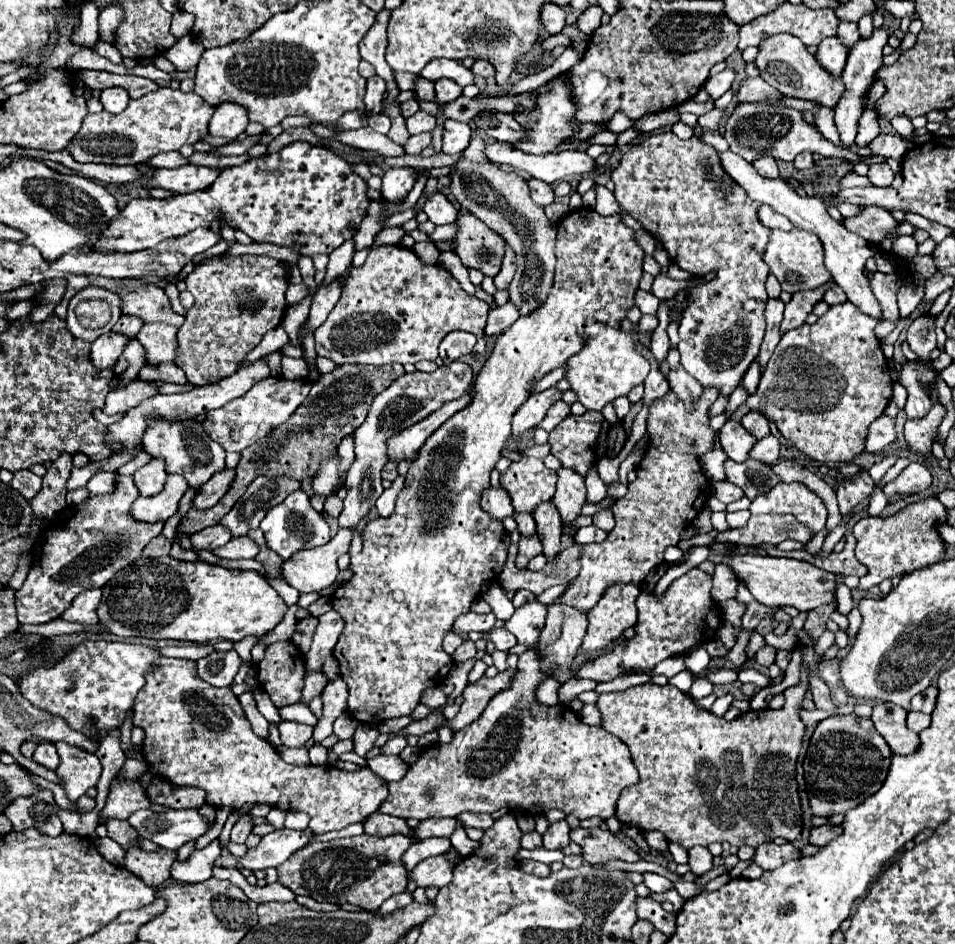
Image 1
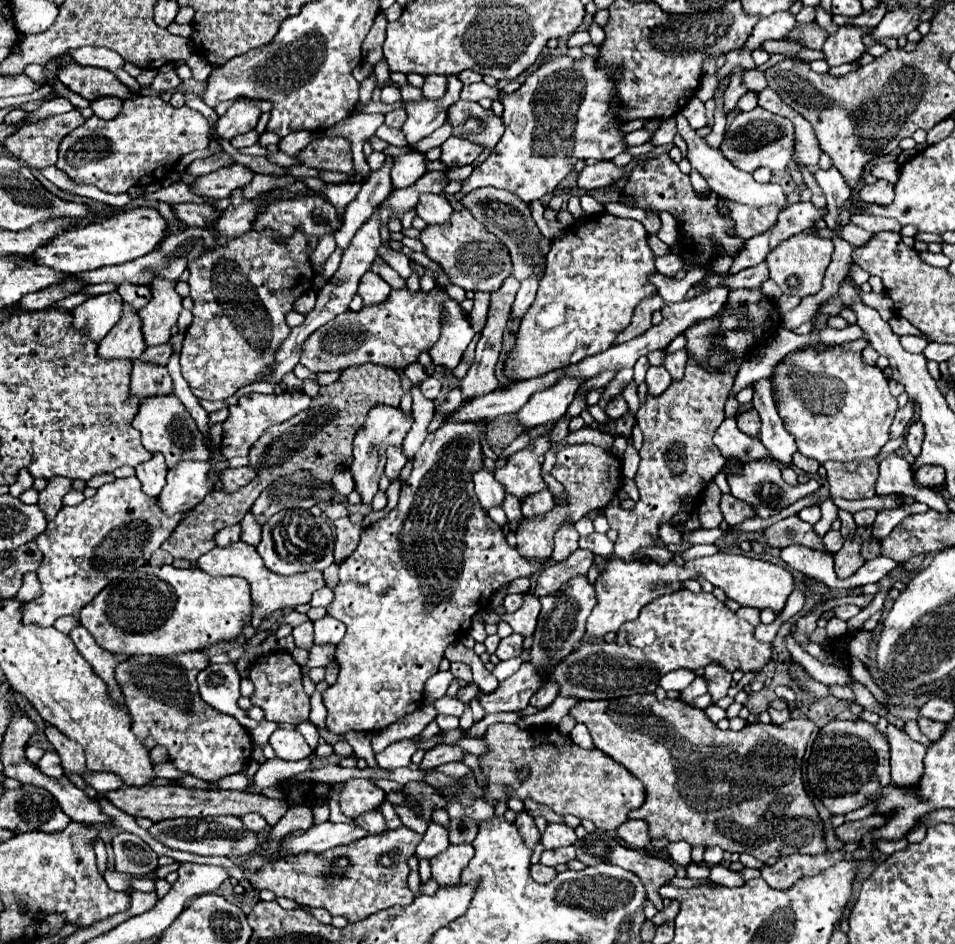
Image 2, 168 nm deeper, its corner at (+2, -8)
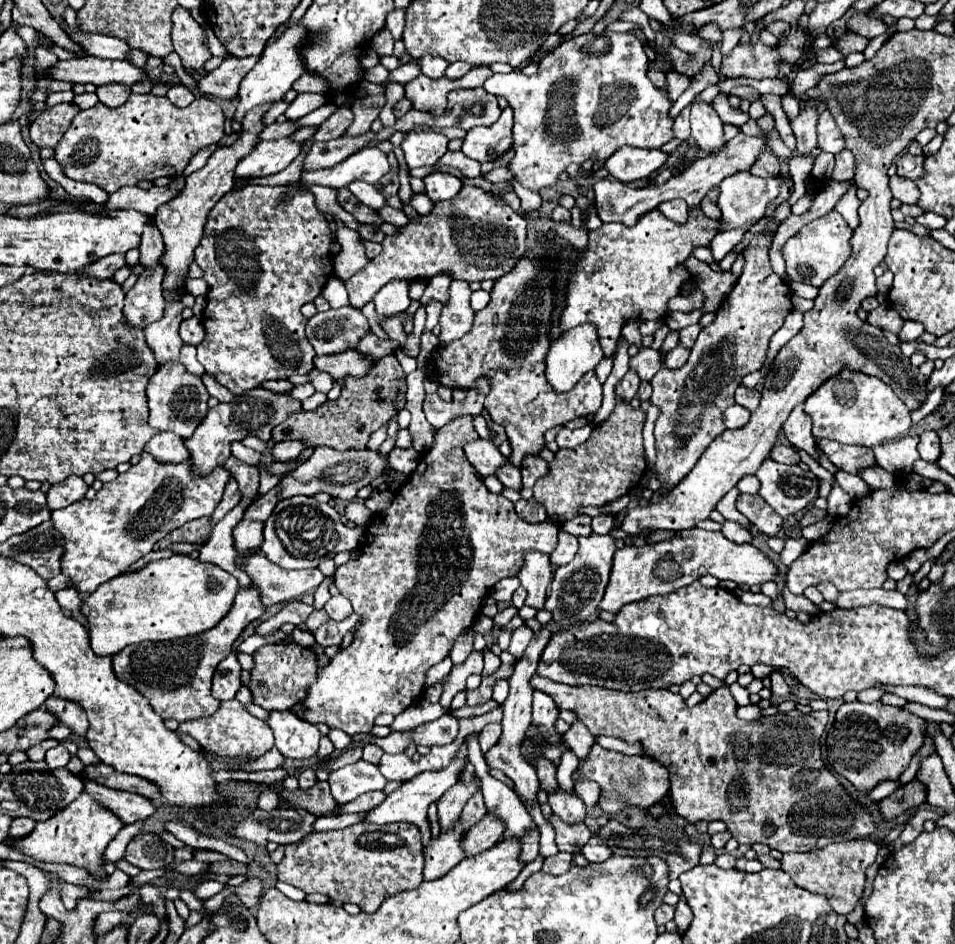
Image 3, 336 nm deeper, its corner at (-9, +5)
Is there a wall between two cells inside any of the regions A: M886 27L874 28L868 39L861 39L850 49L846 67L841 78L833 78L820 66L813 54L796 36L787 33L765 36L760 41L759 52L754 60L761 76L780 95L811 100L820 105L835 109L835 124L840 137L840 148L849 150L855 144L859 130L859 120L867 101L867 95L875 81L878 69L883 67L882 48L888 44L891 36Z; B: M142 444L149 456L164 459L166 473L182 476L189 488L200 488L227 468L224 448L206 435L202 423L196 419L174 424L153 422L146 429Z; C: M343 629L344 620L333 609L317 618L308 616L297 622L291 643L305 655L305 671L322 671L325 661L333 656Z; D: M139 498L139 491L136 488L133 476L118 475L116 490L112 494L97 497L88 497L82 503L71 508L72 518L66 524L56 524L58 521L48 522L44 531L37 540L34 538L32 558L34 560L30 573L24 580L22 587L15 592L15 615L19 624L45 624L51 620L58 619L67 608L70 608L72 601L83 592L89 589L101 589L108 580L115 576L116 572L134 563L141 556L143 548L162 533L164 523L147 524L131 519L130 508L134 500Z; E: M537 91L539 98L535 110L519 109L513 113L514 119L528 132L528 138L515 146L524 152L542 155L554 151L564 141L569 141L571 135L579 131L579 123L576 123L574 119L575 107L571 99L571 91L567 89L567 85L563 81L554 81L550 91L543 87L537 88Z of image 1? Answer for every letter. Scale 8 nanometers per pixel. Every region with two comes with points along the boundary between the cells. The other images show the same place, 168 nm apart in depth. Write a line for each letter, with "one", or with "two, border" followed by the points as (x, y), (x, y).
A: two, border (841, 78), (842, 93), (834, 105), (835, 108)
B: one
C: two, border (317, 617), (318, 623), (306, 654)
D: one
E: one

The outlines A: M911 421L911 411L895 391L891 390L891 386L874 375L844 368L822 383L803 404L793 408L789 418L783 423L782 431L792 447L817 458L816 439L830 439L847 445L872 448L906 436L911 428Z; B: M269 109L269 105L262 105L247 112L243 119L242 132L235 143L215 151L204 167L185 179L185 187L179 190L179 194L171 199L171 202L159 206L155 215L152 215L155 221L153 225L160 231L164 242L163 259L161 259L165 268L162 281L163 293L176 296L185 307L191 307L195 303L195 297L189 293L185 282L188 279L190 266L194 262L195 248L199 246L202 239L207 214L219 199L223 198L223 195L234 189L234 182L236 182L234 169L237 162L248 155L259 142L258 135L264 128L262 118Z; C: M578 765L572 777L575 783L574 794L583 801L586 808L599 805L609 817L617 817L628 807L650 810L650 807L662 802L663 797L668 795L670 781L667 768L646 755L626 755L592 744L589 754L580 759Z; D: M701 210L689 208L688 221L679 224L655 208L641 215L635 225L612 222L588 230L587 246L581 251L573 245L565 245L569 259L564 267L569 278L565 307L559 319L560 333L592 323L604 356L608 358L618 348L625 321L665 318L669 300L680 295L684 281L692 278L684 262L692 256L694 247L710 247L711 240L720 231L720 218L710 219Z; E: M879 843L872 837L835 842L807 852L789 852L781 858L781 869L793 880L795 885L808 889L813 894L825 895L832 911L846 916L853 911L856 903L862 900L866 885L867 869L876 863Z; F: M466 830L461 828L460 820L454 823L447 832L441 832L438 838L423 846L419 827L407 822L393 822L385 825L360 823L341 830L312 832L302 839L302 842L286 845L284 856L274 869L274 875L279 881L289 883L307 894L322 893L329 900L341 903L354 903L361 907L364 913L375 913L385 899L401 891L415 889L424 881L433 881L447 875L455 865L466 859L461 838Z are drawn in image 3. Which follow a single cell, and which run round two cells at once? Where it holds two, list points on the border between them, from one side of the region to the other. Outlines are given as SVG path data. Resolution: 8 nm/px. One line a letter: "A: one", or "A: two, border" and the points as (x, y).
A: two, border (802, 404), (803, 411), (811, 420), (811, 433), (816, 438)
B: one
C: two, border (574, 780), (576, 778), (593, 780), (599, 788), (596, 800), (598, 804)
D: one
E: one
F: two, border (424, 847), (422, 849), (422, 878), (424, 880)

